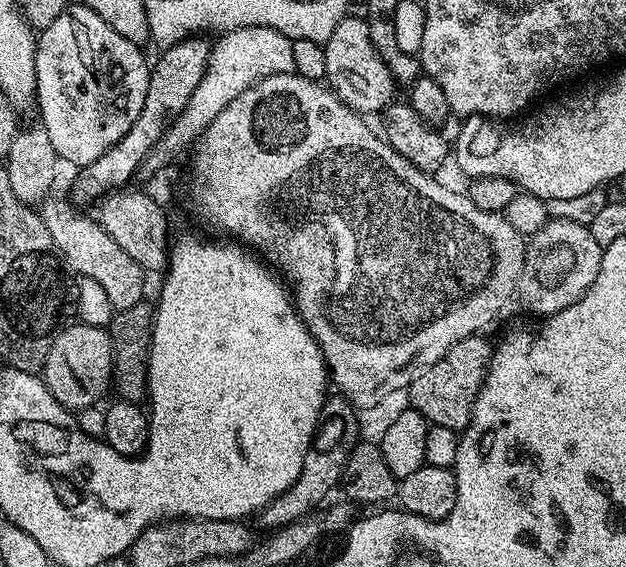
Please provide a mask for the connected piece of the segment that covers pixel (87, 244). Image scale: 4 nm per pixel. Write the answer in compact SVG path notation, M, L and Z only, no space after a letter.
M47 198L41 204L40 214L48 233L52 233L52 241L71 272L83 279L97 281L104 293L108 293L108 301L112 301L115 312L132 309L132 305L143 302L145 295L142 294L146 291L147 276L142 267L136 265L136 261L132 261L132 257L128 257L128 253L124 253L124 249L120 249L120 245L116 245L112 237L108 237L101 223L93 218L78 219L69 198L54 198Z

